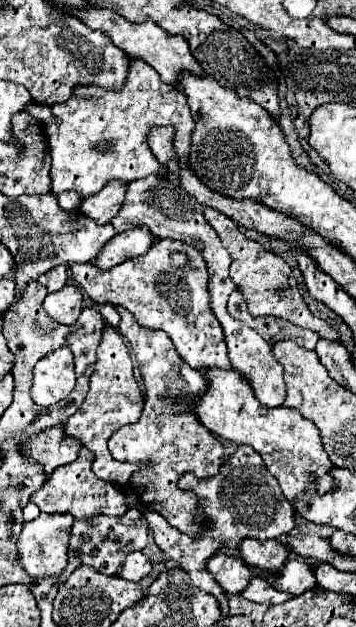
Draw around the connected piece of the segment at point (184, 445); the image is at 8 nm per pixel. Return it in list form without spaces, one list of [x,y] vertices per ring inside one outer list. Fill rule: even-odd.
[[[117,307],[117,311],[121,315],[117,329],[129,341],[133,355],[139,361],[145,385],[145,407],[135,425],[125,425],[111,435],[109,451],[113,459],[119,461],[151,461],[153,467],[147,473],[133,473],[129,481],[131,491],[145,509],[163,515],[169,525],[199,539],[205,533],[205,515],[199,509],[199,499],[179,497],[181,489],[177,481],[183,473],[193,473],[197,479],[209,479],[217,475],[225,463],[225,447],[201,425],[199,417],[193,415],[195,405],[205,395],[209,383],[179,357],[173,341],[163,331],[141,327],[123,307]]]

